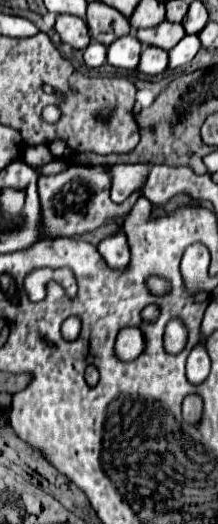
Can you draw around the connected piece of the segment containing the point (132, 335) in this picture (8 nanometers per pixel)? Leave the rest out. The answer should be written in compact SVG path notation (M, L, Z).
M125 327L115 341L115 355L119 361L133 361L143 351L143 333L137 327Z

